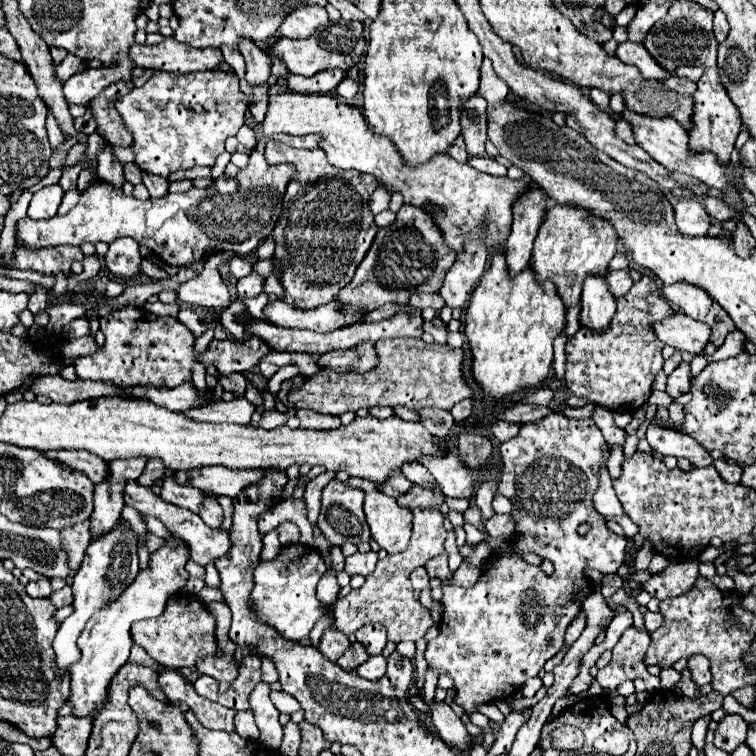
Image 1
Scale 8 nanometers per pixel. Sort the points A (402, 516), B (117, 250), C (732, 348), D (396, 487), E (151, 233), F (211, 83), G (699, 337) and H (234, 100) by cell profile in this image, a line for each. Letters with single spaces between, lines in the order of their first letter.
A
B
C
D
E
F H
G

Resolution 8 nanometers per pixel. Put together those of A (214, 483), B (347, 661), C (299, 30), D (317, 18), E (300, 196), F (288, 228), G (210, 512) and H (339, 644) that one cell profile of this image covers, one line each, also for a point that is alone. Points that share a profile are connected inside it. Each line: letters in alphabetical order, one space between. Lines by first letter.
A
B
C D
E F
G
H

